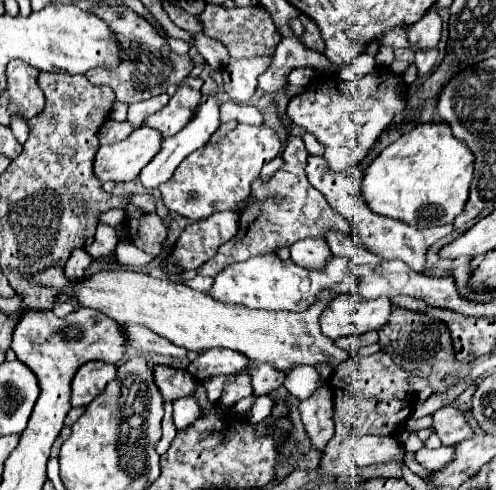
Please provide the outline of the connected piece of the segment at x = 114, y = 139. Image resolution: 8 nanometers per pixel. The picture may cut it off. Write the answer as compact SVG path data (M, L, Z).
M108 119L108 121L104 121L102 127L98 129L98 141L100 141L100 145L118 143L118 141L124 141L130 133L132 133L132 125L130 125L128 121Z

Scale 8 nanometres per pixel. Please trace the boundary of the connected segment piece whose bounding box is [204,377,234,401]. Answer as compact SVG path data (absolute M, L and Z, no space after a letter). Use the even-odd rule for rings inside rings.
M224 377L224 379L208 379L208 383L204 383L204 389L208 393L210 399L216 399L218 401L218 395L222 393L222 387L226 381L232 381L234 377Z

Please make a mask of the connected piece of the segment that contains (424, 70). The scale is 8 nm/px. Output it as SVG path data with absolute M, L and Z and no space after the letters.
M416 49L414 55L416 55L414 65L418 67L418 77L426 77L432 71L434 63L436 63L438 51L436 49Z

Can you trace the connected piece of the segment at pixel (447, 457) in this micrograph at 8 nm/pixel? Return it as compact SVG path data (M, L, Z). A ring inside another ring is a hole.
M422 447L420 451L416 451L414 455L416 455L416 459L418 459L418 463L420 465L424 465L428 471L432 471L432 473L436 473L436 471L440 471L440 469L444 469L448 463L452 463L454 461L454 447L438 447L438 449L426 449L426 447Z

